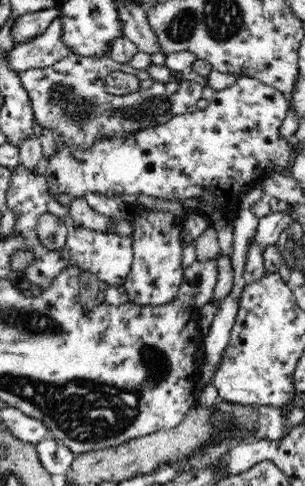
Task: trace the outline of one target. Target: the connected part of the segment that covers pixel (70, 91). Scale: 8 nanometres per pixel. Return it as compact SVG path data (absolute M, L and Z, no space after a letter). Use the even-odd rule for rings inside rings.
M69 54L62 57L49 67L31 68L18 73L21 85L25 88L32 104L34 121L42 129L53 131L57 141L63 145L72 145L76 149L91 149L95 143L107 139L107 137L121 137L127 139L129 135L153 129L153 126L167 123L172 117L191 113L197 110L196 104L202 99L202 85L185 81L183 79L159 82L155 80L146 70L135 70L130 64L119 63L112 57L81 57L80 55ZM111 72L123 72L129 75L137 75L140 78L139 89L135 93L112 95L106 91L106 74Z

